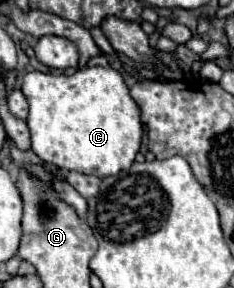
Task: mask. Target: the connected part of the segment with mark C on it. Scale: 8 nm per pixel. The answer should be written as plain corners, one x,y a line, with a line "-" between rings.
87,67
75,71
73,75
31,71
23,77
21,91
29,103
27,125
31,131
31,147
45,163
53,163
63,171
79,171
97,177
107,177
129,169
135,161
143,135
139,107
131,99
123,77
113,67

